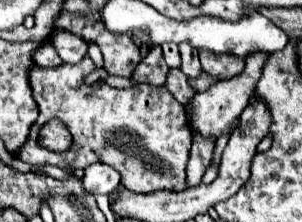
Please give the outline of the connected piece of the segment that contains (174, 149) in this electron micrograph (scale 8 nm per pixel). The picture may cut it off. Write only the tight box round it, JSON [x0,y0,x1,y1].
[17,54,191,192]

